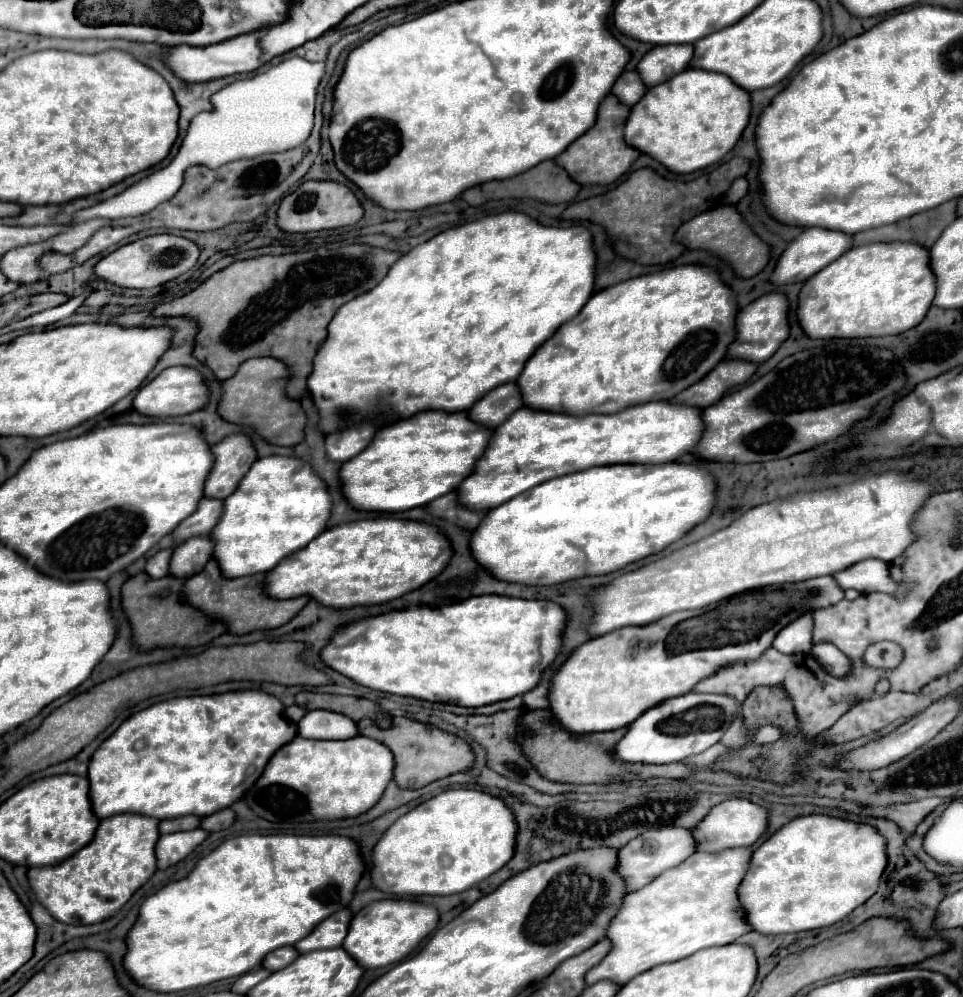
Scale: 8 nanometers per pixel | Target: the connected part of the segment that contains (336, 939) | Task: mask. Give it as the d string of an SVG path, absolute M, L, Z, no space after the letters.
M344 908L344 910L336 912L334 916L328 916L326 920L322 920L322 924L318 924L318 928L314 928L314 932L310 932L310 936L302 938L294 946L300 952L312 952L318 948L338 948L338 946L342 946L346 934L348 934L350 920L352 920L352 910Z

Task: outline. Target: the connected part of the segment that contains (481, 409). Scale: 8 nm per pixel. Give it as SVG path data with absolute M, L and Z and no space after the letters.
M508 382L490 390L482 400L478 400L468 410L468 414L472 420L494 428L494 426L500 426L512 412L516 412L522 406L524 406L524 400L518 384Z

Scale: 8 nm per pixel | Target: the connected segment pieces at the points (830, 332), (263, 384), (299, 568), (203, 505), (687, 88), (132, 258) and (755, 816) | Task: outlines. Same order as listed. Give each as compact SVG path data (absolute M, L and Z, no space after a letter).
M916 242L856 246L814 274L800 292L798 318L810 338L866 338L902 334L918 326L934 300L930 252Z
M252 358L242 364L242 368L228 380L224 380L224 396L220 400L218 412L224 420L236 424L254 426L256 432L270 444L296 446L304 440L306 412L300 400L292 400L286 394L290 380L290 368L276 358Z
M366 518L332 526L316 536L306 550L286 556L270 572L270 592L274 596L308 594L332 608L382 604L436 578L448 566L450 556L452 544L436 526L416 520Z
M202 498L198 504L198 510L192 516L188 516L184 522L180 522L180 526L174 530L176 542L180 544L192 536L210 534L218 524L222 512L224 512L224 500Z
M688 68L674 78L648 88L646 96L632 108L624 138L630 146L650 154L676 174L688 174L722 160L748 126L752 112L750 94L728 76Z
M154 234L154 236L134 240L114 250L106 258L102 258L96 264L96 276L124 288L154 288L194 268L194 264L198 262L198 256L200 256L200 250L194 242L174 234Z
M730 798L722 804L718 804L716 808L712 808L710 814L706 816L706 820L702 820L702 824L694 826L694 834L700 840L698 850L716 852L716 850L724 850L724 848L752 846L758 838L762 838L768 832L768 818L770 818L770 812L764 806L754 804L746 798Z

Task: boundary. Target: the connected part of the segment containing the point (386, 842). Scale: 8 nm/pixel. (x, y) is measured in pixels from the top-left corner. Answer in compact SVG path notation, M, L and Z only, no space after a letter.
M446 790L400 816L372 854L372 882L398 896L458 894L506 866L516 850L518 822L498 796L480 790Z

